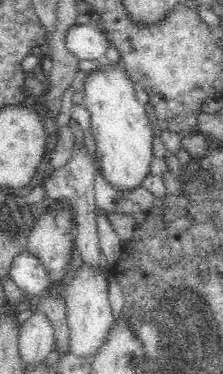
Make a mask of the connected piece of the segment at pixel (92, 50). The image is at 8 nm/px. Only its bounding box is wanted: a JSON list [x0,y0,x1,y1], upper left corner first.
[65,24,110,60]

